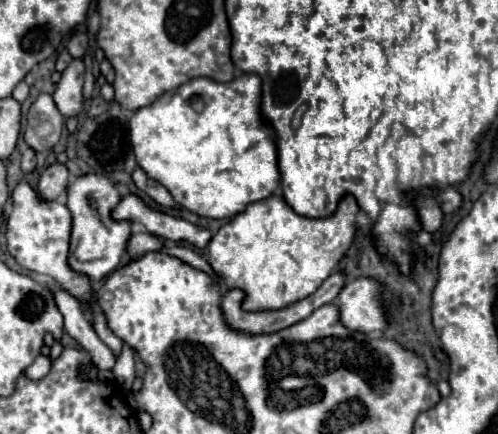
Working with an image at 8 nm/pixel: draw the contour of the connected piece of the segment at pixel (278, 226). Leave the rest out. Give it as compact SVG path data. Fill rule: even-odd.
M352 194L342 196L338 208L332 216L326 218L306 218L296 214L282 196L268 196L260 202L250 204L244 212L236 214L228 224L224 224L208 244L208 262L212 264L218 278L222 278L224 286L242 286L246 294L250 294L250 310L262 310L262 306L288 306L290 302L298 302L310 296L318 286L336 270L340 258L350 248L356 236L356 216L360 208Z

